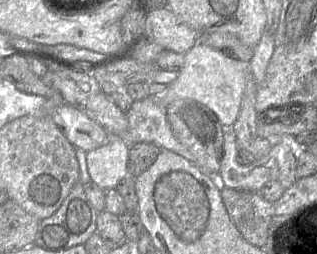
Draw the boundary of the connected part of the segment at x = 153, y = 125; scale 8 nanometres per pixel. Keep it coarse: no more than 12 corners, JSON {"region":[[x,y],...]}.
{"region":[[156,98],[134,101],[125,113],[130,146],[148,142],[194,164]]}

